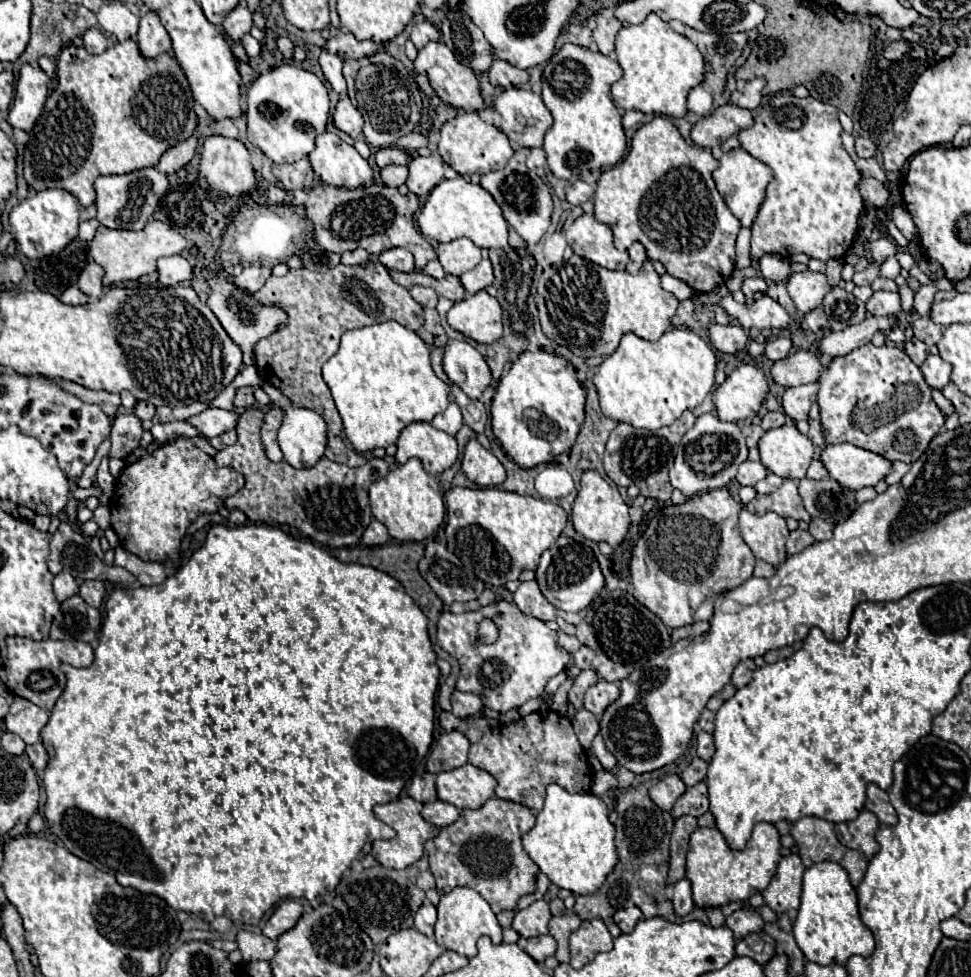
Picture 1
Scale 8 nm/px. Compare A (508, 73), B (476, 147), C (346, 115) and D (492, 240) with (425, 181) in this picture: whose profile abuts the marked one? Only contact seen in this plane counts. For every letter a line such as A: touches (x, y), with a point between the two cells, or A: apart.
A: apart
B: touches (440, 156)
C: apart
D: touches (433, 188)

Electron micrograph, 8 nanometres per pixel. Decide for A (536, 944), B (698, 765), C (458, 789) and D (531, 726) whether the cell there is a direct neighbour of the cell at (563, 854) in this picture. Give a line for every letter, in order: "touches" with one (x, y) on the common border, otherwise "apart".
A: apart
B: apart
C: apart
D: touches (563, 789)

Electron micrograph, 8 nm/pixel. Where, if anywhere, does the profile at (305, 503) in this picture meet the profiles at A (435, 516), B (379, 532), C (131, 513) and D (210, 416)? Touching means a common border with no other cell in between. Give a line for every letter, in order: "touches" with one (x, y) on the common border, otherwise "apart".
A: touches (368, 492)
B: touches (365, 530)
C: touches (235, 471)
D: touches (237, 420)

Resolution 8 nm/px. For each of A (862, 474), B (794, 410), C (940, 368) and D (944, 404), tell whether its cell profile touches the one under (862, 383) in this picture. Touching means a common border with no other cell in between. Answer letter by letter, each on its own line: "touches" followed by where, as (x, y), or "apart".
A: touches (863, 449)
B: touches (817, 390)
C: touches (924, 379)
D: touches (937, 405)

